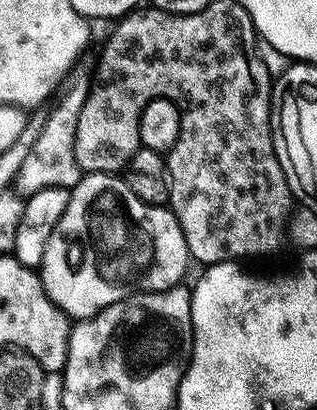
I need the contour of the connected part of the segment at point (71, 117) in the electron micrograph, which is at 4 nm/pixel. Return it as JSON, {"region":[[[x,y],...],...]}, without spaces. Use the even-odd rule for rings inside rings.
{"region":[[[86,58],[79,59],[72,69],[65,75],[65,80],[57,89],[52,103],[49,105],[50,113],[45,114],[43,130],[32,145],[28,158],[20,166],[17,174],[19,191],[30,196],[36,190],[44,190],[48,186],[61,188],[75,188],[84,175],[81,166],[76,162],[76,122],[80,122],[80,110],[84,110],[84,102],[90,93],[90,86],[94,83],[96,68],[89,64]]]}

